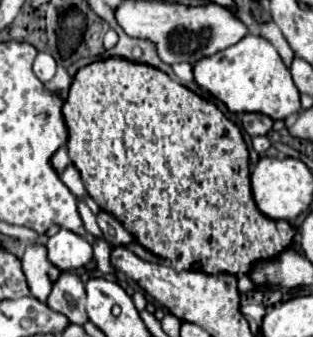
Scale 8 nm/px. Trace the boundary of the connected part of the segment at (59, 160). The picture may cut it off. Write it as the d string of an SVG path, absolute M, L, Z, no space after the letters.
M59 148L59 150L55 152L55 156L53 156L51 162L53 162L53 168L61 174L61 172L65 170L65 166L71 162L71 160L69 160L69 154L67 154L67 148Z

